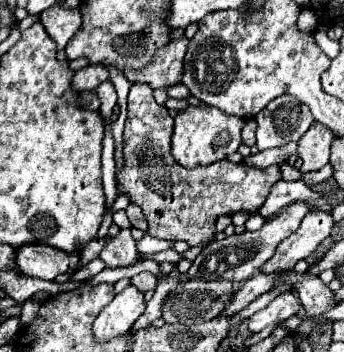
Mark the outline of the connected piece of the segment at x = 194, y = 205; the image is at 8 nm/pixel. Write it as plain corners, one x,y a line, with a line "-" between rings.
144,83
132,85
128,95
128,119
124,125
124,167
116,173
118,195
130,197
130,203
138,205
148,221
152,237
168,241
186,241
190,247
206,247
216,235
218,215
232,215
238,211
256,213
272,185
280,181
278,165
268,169
244,167
242,163
230,163
222,159
218,163
184,169
170,153
174,119
164,107
154,101
152,89

